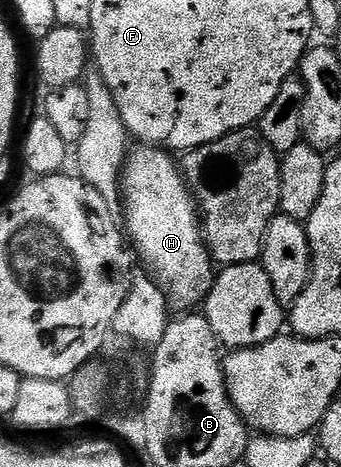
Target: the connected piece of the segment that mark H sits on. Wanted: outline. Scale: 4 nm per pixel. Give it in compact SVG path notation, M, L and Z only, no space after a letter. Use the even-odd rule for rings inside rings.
M137 145L134 151L132 148L128 152L121 173L121 194L123 204L125 203L123 227L128 238L129 235L133 238L133 243L137 246L142 261L149 266L148 274L165 295L166 304L174 312L177 310L177 313L189 313L196 308L193 307L196 303L197 306L204 304L209 288L213 286L215 264L209 258L209 249L205 245L205 237L193 193L185 181L178 160L176 163L172 158L176 159L168 150L152 145Z

